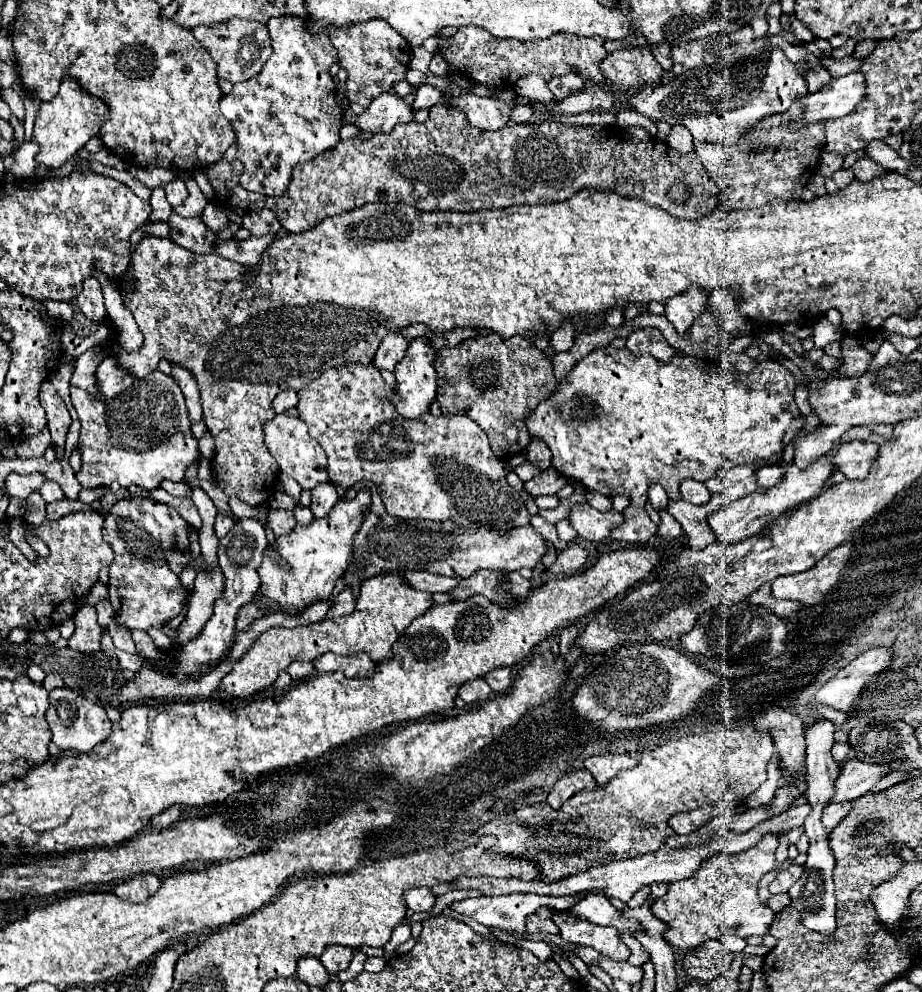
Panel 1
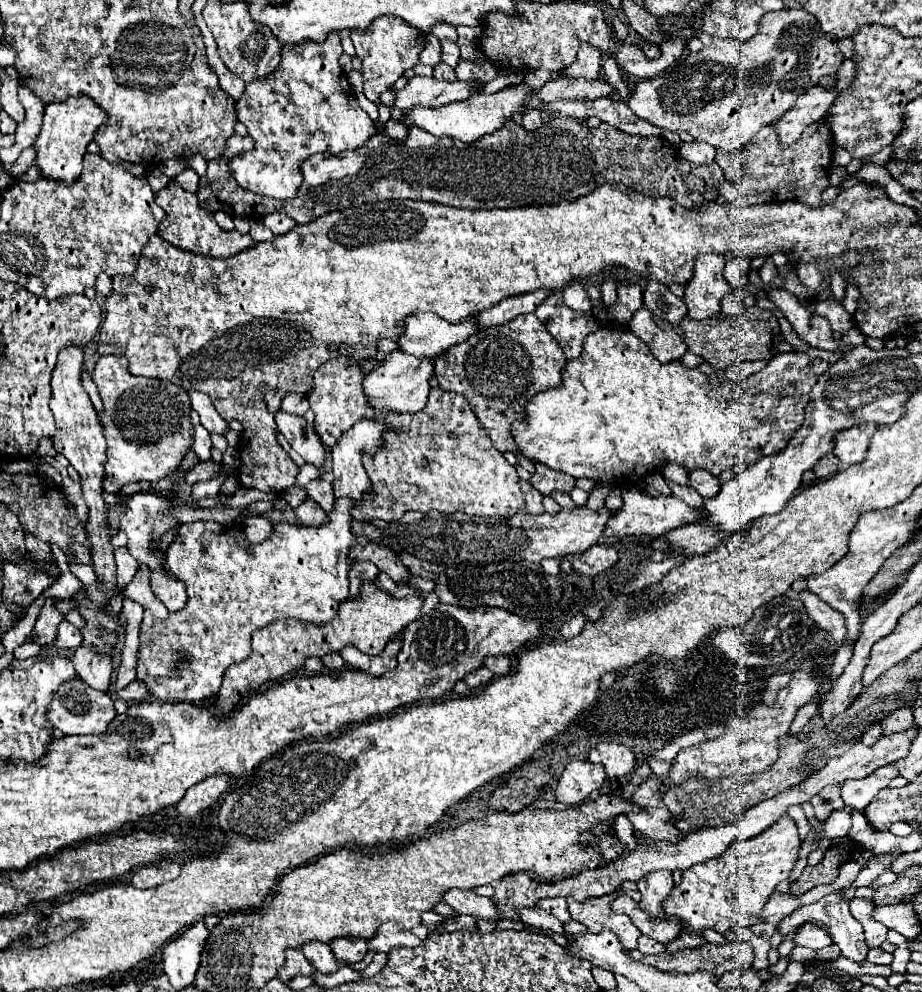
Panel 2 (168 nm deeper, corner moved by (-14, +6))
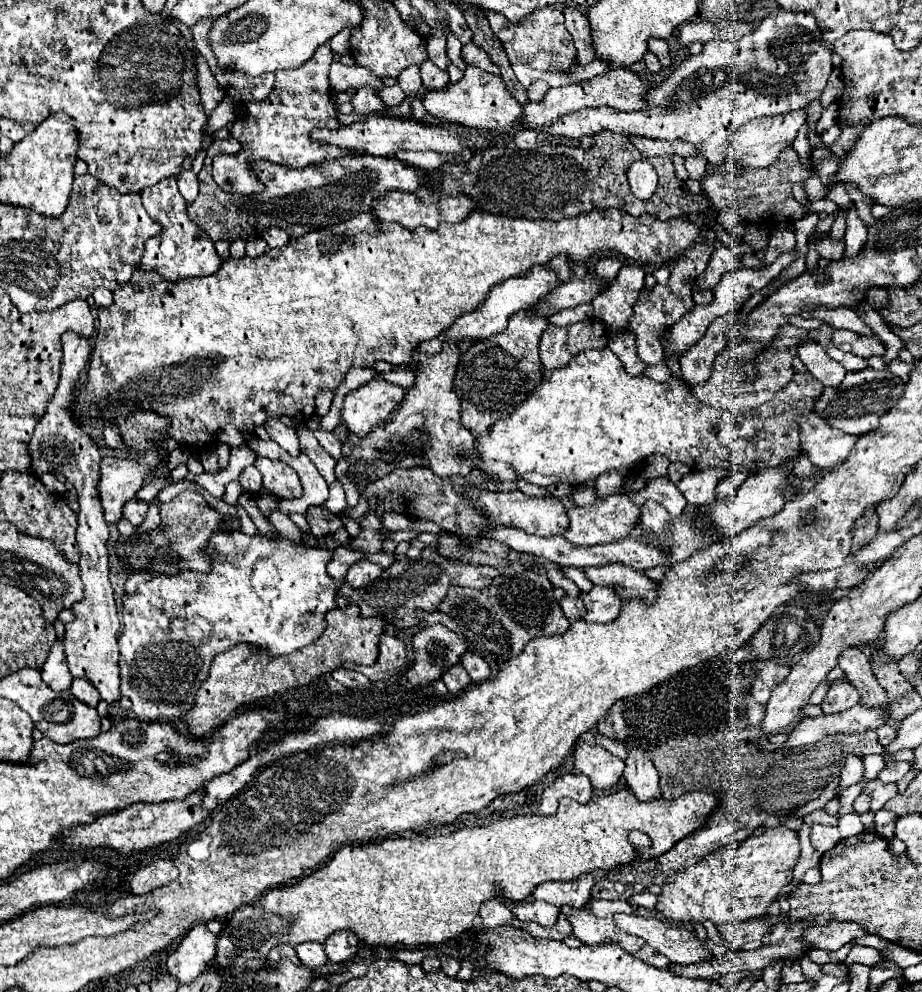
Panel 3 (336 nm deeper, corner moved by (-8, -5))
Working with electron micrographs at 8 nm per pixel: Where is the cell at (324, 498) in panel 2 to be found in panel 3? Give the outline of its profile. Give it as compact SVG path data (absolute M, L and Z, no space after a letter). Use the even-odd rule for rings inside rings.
M338 482L330 484L330 496L328 496L328 500L326 500L322 506L328 508L330 512L334 512L334 514L340 514L340 512L346 508L344 490L342 490L342 486L340 486Z

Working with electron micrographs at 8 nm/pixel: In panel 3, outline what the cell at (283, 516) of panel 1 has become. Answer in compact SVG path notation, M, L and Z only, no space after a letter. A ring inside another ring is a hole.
M312 506L312 508L308 508L306 520L308 520L308 524L310 524L310 532L314 534L314 538L322 538L322 536L326 536L326 534L330 534L330 532L334 532L334 530L338 530L338 528L344 526L340 516L328 512L328 510L322 508L322 506Z

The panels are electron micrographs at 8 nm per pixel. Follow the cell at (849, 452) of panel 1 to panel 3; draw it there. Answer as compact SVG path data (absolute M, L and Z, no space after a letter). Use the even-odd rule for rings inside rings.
M818 414L800 416L800 446L810 462L822 470L840 466L852 452L858 436L848 436L826 424Z

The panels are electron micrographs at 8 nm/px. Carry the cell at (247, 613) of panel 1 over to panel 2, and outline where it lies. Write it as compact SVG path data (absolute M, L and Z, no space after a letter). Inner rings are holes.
M336 499L334 509L330 511L330 521L326 525L320 525L320 527L304 527L304 525L294 527L290 523L276 523L270 537L266 541L258 543L258 545L248 543L240 523L222 525L222 523L214 523L214 521L194 521L194 523L180 525L178 537L174 539L174 543L166 551L164 569L166 569L170 579L178 579L178 581L184 583L186 593L188 593L188 603L180 611L170 613L162 621L156 619L150 611L144 611L144 619L142 619L142 625L140 625L140 647L138 647L138 667L136 667L138 673L136 673L136 679L142 681L148 687L150 697L156 699L156 701L164 701L164 703L182 703L182 701L184 703L194 703L194 701L210 699L212 695L218 693L224 671L232 663L238 663L238 661L242 661L244 657L250 655L250 637L256 629L262 629L262 627L266 627L266 625L270 625L272 621L278 621L278 619L296 619L296 621L302 621L302 623L328 623L328 621L332 621L338 613L340 601L348 599L348 549L350 549L350 543L354 541L354 535L350 531L352 503L354 501L350 501L350 499Z

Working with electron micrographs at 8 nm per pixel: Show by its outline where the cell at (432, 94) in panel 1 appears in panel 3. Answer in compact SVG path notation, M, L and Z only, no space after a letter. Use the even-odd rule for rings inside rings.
M426 60L422 66L420 66L420 76L422 76L422 82L426 88L430 90L444 90L450 82L448 78L448 72L446 70L440 70L434 62Z

